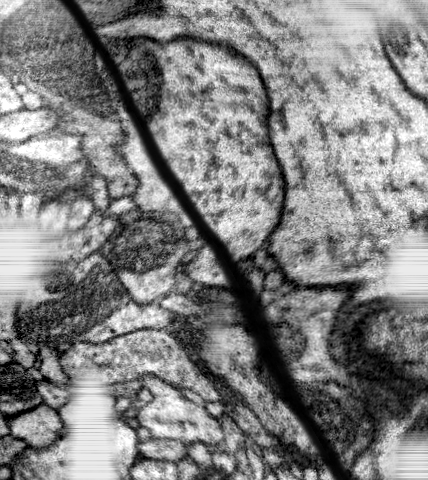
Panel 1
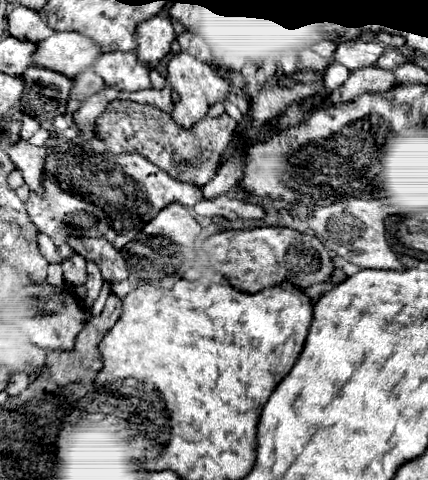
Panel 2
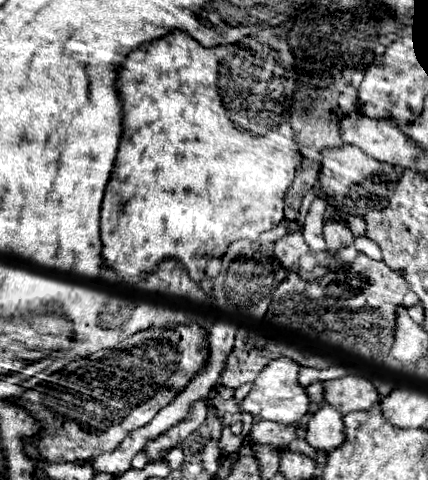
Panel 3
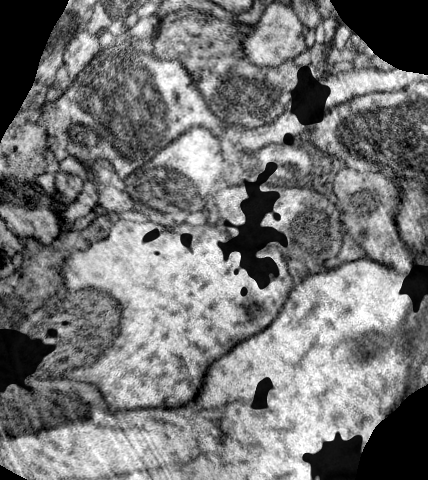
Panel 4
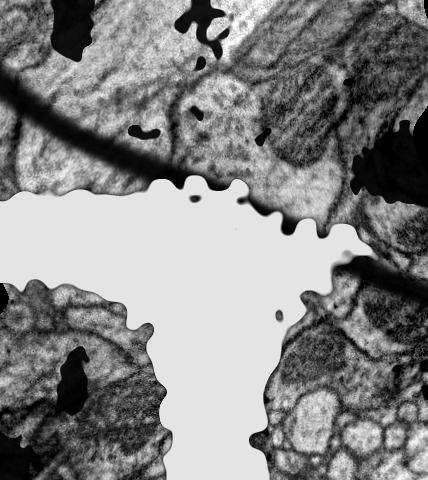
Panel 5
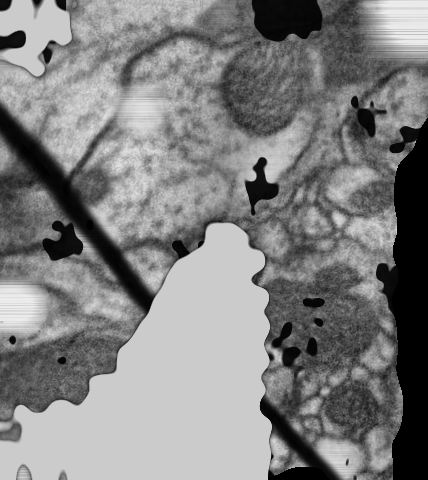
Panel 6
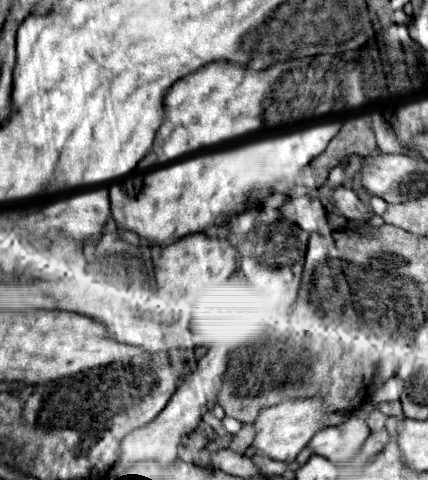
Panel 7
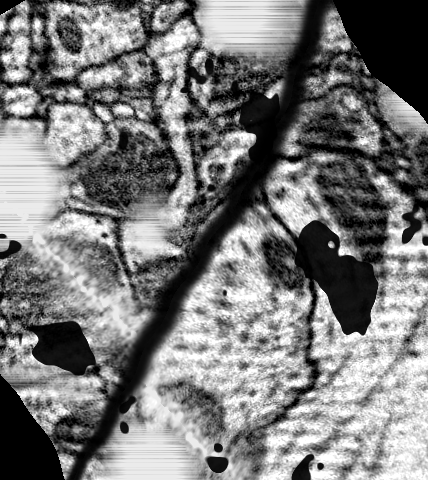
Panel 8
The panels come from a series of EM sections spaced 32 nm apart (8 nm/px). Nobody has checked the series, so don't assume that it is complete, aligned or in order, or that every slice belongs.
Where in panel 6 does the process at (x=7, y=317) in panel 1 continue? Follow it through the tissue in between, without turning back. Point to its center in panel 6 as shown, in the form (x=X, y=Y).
(x=382, y=353)

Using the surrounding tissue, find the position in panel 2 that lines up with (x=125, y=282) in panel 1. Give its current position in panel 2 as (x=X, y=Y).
(x=152, y=225)

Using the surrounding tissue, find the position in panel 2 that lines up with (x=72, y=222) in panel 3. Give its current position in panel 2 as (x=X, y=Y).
(x=328, y=357)

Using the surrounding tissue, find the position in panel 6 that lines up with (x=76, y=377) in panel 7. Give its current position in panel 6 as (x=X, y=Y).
(x=40, y=353)

